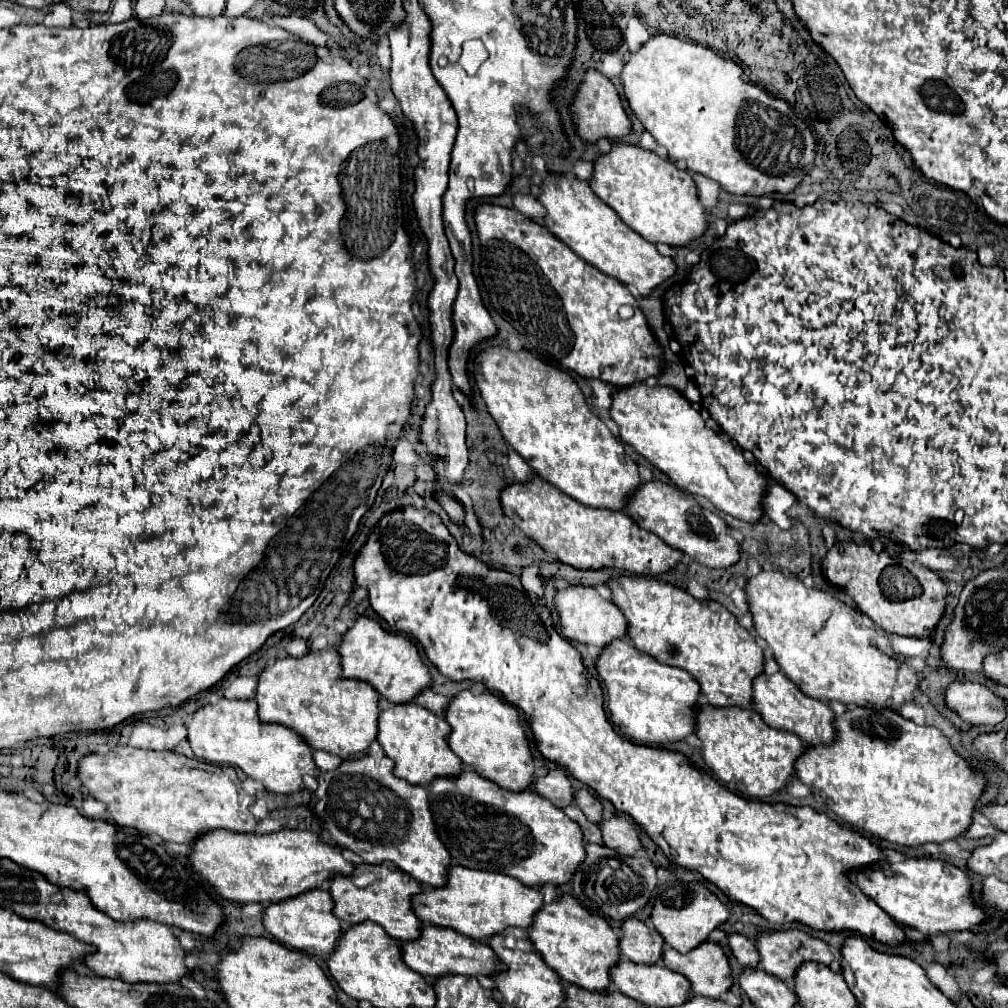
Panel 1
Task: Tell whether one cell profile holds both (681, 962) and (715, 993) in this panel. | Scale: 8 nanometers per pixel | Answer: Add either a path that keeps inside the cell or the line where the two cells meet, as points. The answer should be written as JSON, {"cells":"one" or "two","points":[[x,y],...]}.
{"cells":"one","points":[[700,975]]}

